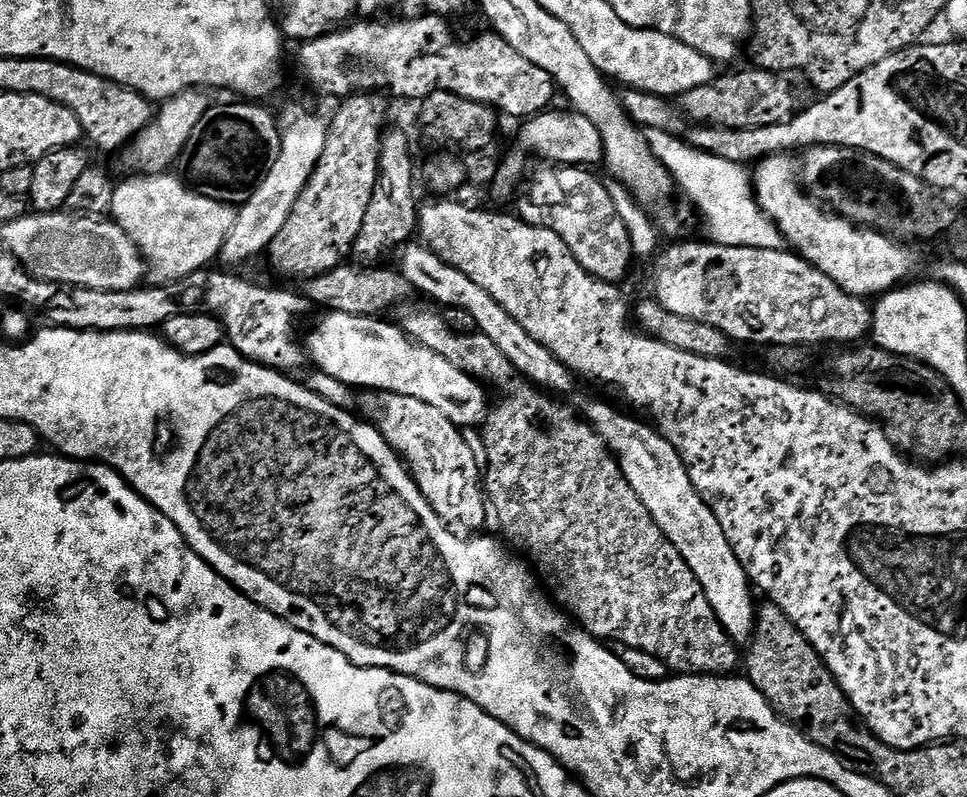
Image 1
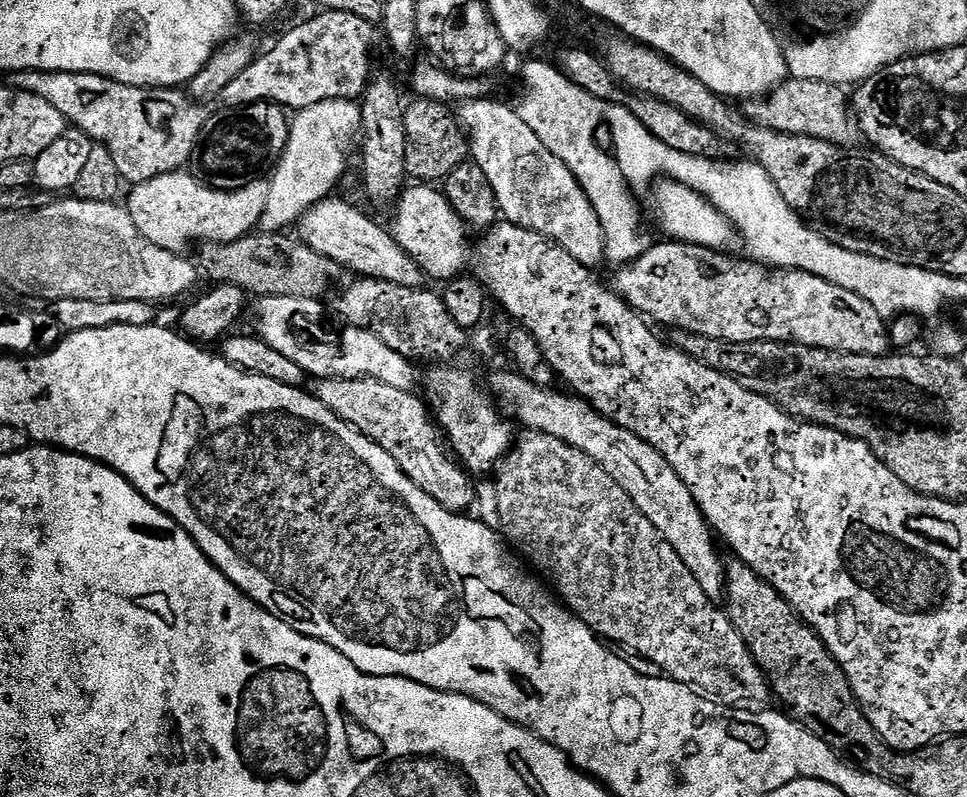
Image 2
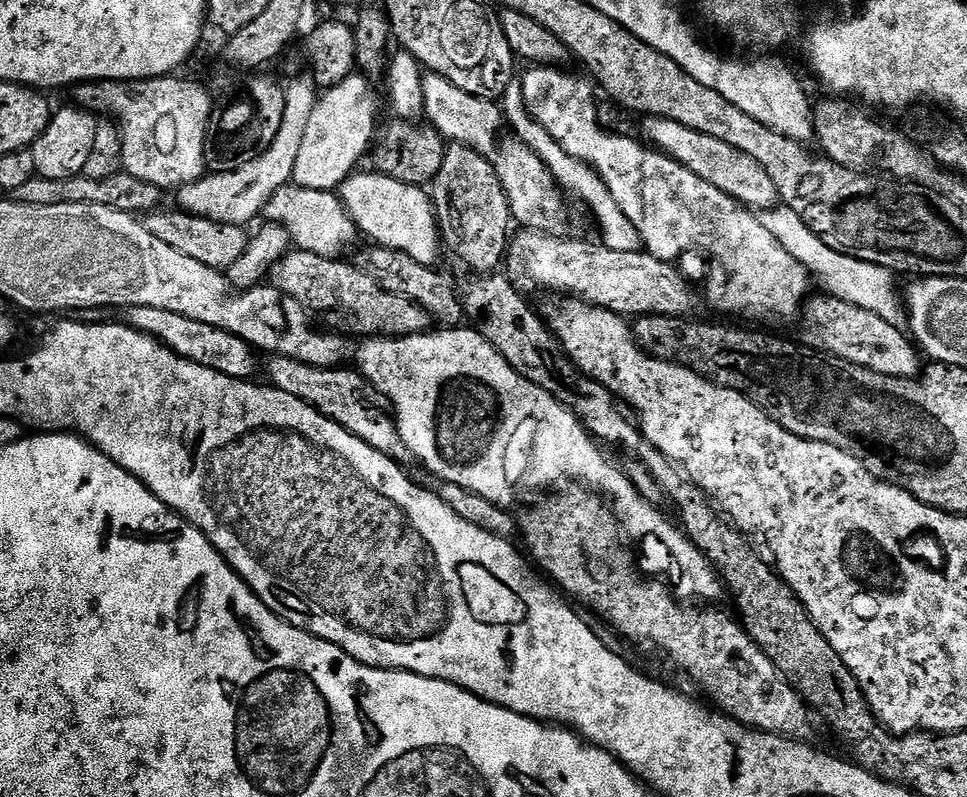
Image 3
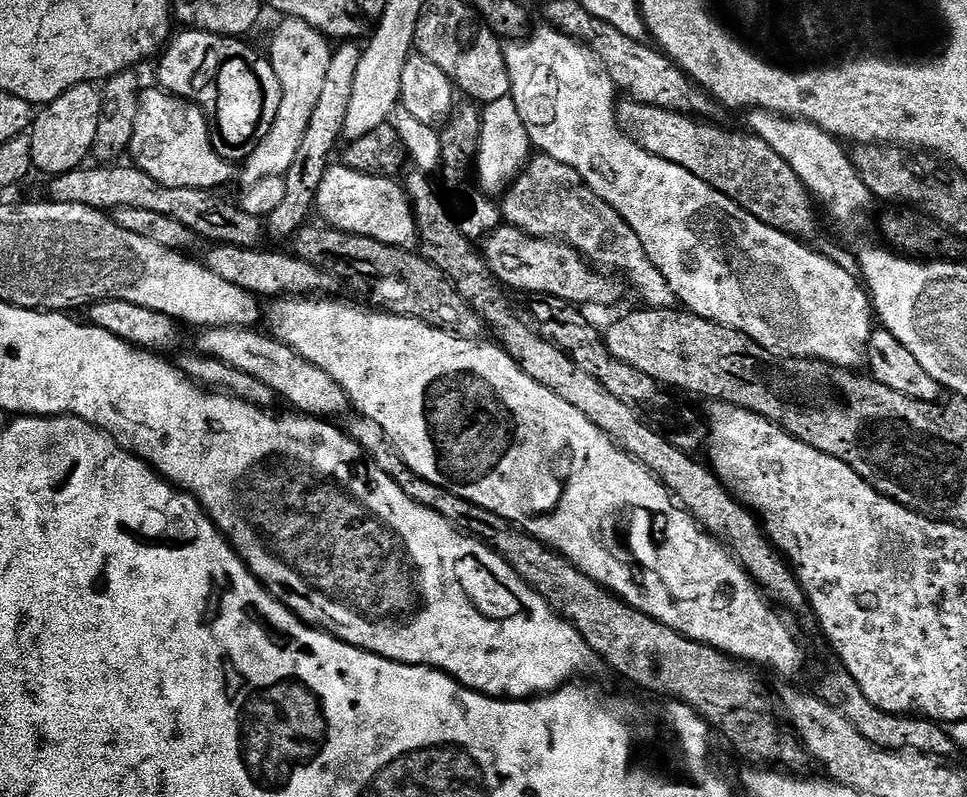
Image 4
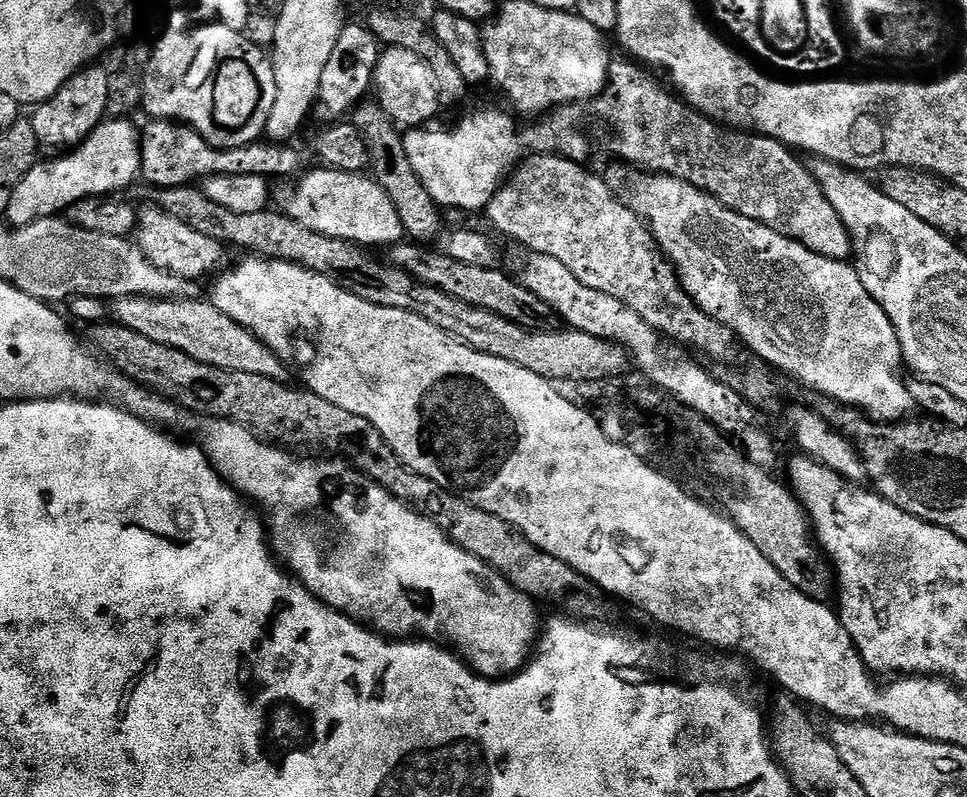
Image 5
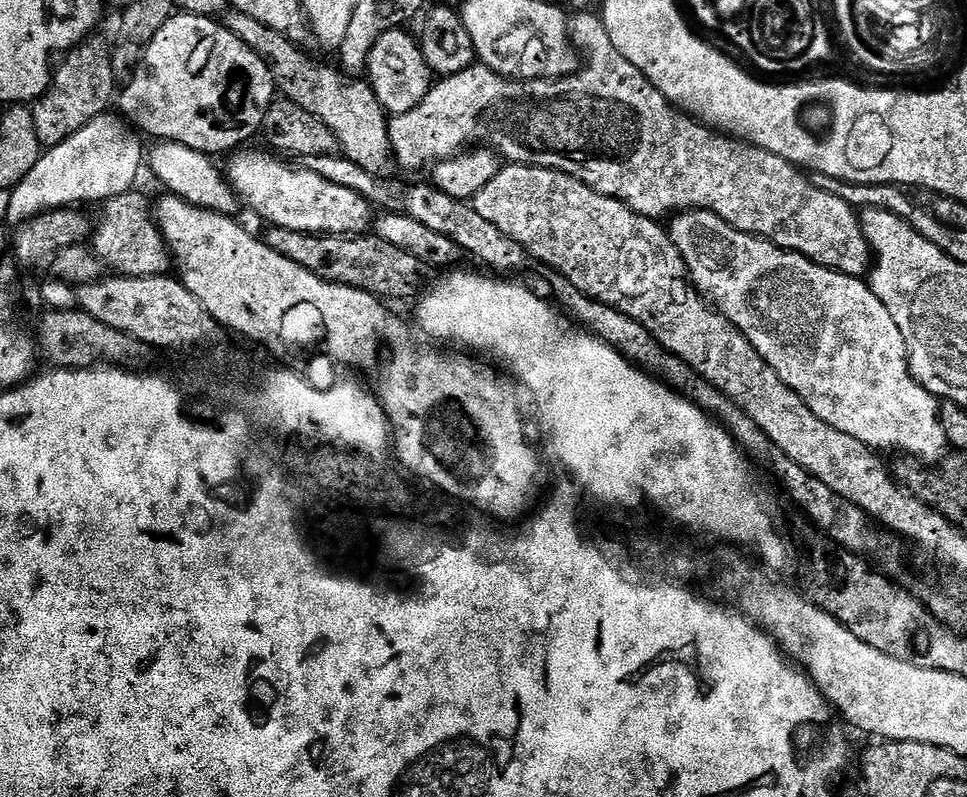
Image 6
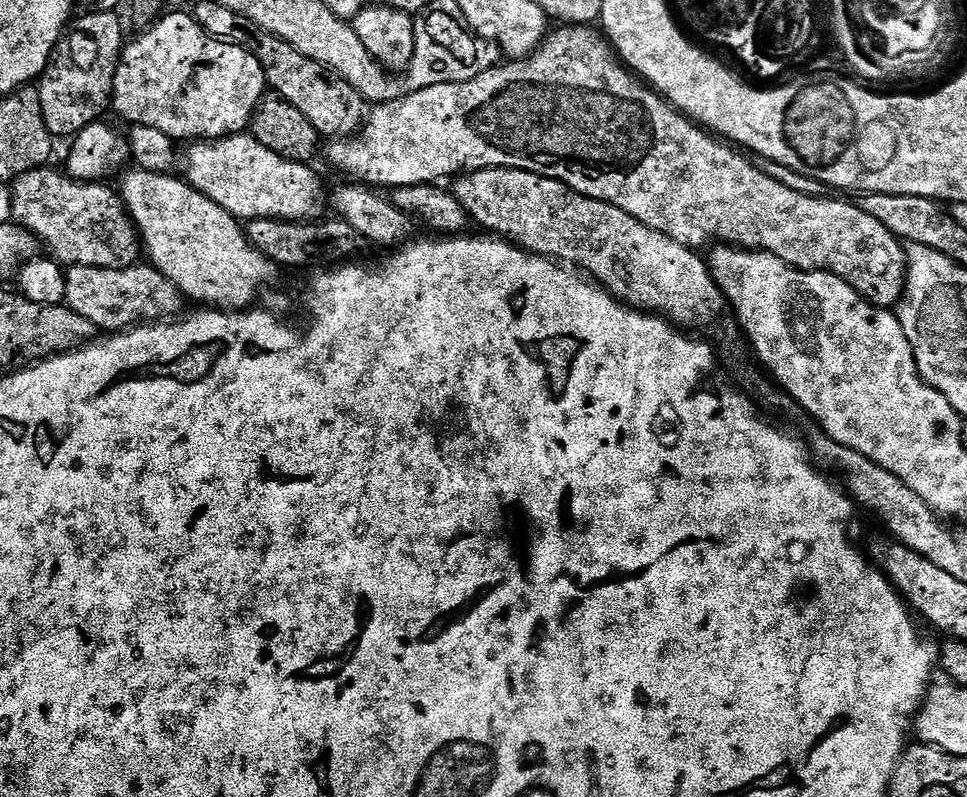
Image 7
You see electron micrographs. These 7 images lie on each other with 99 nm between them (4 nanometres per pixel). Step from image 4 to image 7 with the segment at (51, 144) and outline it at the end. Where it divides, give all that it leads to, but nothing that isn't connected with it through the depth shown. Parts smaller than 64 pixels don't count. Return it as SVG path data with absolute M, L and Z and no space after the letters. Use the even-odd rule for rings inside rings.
M89 11L88 16L77 15L71 21L70 27L52 48L52 56L44 67L38 81L38 91L42 102L42 118L46 118L46 130L54 138L68 136L75 138L80 131L91 124L97 123L100 116L110 104L112 94L112 75L116 72L116 62L120 59L122 45L125 43L126 35L120 29L119 15L116 12Z

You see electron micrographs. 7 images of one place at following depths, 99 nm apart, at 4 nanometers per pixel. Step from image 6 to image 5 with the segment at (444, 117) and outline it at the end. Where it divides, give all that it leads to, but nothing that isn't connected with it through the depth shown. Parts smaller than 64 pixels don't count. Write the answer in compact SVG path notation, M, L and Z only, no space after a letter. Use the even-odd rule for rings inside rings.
M628 58L623 59L613 59L609 63L608 82L599 96L583 102L569 102L551 109L547 115L533 123L537 124L528 133L526 131L523 133L523 143L527 147L529 144L533 153L555 154L577 162L588 162L592 156L592 148L601 148L602 151L617 156L620 159L617 161L637 170L673 176L690 182L695 188L710 194L730 210L754 222L762 222L762 226L770 226L770 230L806 246L806 250L814 254L843 261L847 261L853 255L852 240L842 218L838 218L838 210L830 206L826 194L818 186L809 167L803 165L793 151L779 144L777 140L771 140L769 136L737 130L709 120L671 91L668 93L666 89L652 84L651 78L643 72L645 69L639 63Z

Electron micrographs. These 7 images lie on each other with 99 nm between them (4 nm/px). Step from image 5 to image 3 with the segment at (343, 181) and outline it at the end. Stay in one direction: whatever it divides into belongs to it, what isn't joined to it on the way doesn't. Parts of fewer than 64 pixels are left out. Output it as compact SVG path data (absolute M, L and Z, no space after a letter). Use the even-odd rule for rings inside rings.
M375 170L367 171L357 171L338 189L340 201L359 231L365 237L368 235L373 245L410 254L414 262L435 265L440 248L442 252L442 237L440 225L436 222L436 211L432 208L431 195L423 187L381 176Z

